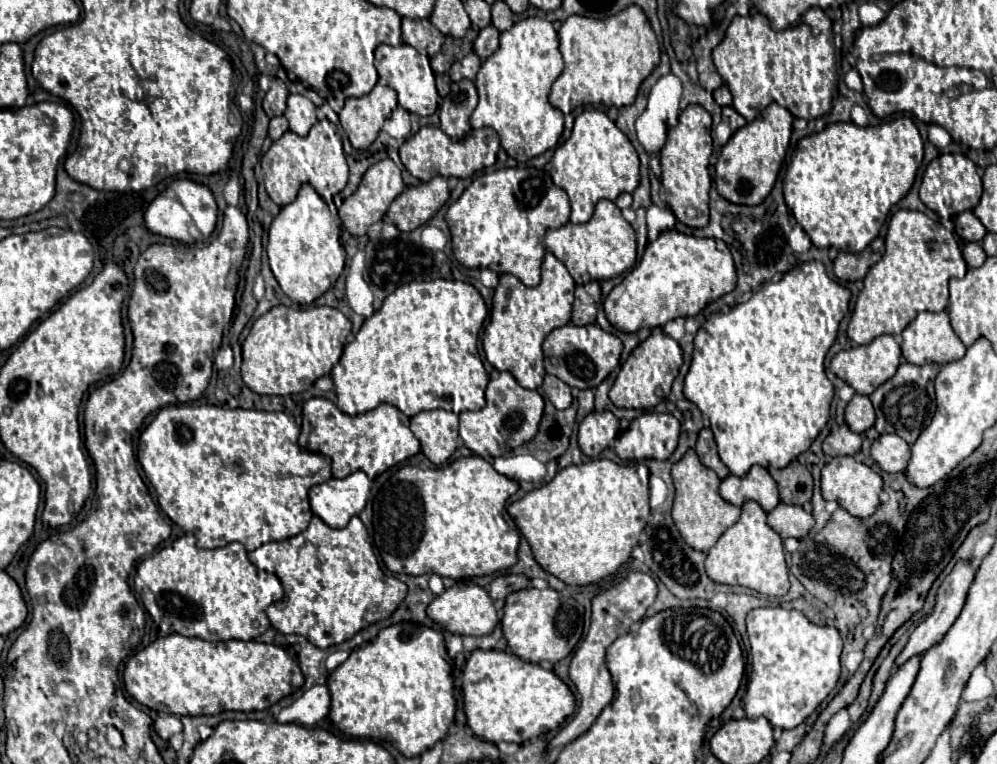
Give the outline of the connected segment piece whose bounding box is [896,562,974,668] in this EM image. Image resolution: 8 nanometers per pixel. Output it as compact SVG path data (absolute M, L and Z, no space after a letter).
M958 562L956 566L954 566L954 570L946 576L946 580L942 582L942 586L940 586L940 590L938 590L938 598L936 598L936 606L934 606L934 610L932 610L932 614L924 620L924 622L920 622L918 626L916 626L916 630L910 634L910 640L908 640L908 644L906 644L906 648L900 652L900 656L896 658L896 668L900 668L904 662L908 662L912 656L922 656L926 650L930 650L932 646L936 646L942 638L944 638L944 634L948 632L948 628L954 624L954 620L958 618L958 614L960 614L960 610L962 610L962 606L964 606L964 598L966 598L966 592L968 592L968 586L972 584L972 580L974 580L974 570L970 568L970 564L966 564L966 562Z

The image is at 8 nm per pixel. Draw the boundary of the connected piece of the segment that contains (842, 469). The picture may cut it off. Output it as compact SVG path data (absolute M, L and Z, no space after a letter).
M838 456L832 458L822 468L822 496L824 500L838 502L844 510L848 510L856 518L868 518L880 506L880 492L882 492L882 478L866 464L856 462L852 456Z

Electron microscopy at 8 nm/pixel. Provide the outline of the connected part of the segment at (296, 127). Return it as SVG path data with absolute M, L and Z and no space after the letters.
M290 94L284 116L290 122L292 132L296 132L298 136L306 136L316 124L316 106L302 94Z

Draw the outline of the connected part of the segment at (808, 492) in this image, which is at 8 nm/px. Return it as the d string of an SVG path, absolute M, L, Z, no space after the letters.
M794 460L782 470L768 470L780 490L780 502L806 508L812 498L812 474Z

